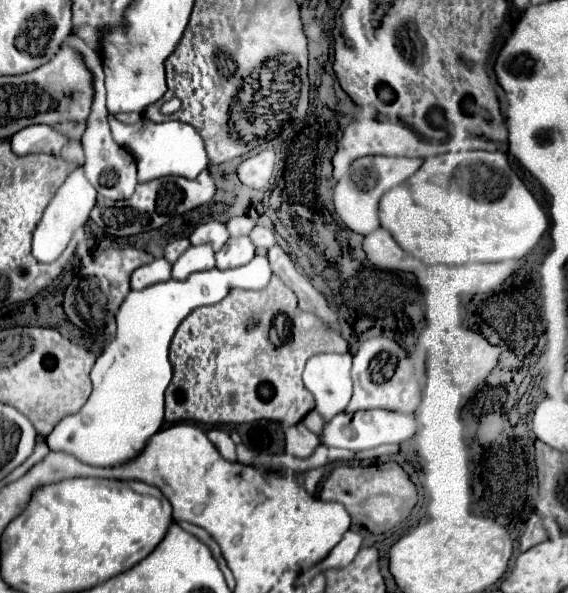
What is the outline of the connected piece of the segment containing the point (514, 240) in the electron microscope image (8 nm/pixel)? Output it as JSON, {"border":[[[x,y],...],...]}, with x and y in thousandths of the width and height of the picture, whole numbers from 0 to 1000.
{"border":[[[790,256],[745,273],[731,297],[667,337],[671,381],[745,445],[801,449],[921,435],[967,384],[967,364],[900,287],[889,256]]]}

